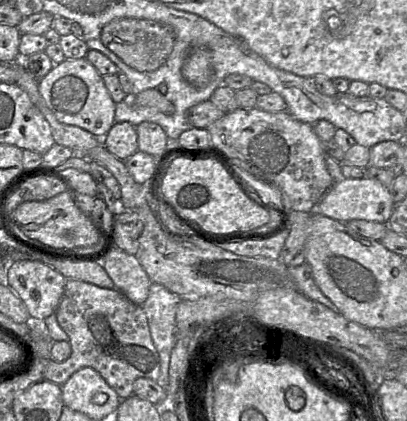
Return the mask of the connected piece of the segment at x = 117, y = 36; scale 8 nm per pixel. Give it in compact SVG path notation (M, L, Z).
M121 18L107 23L100 32L100 41L127 66L139 71L157 69L168 57L174 43L173 30L164 24L133 18Z

